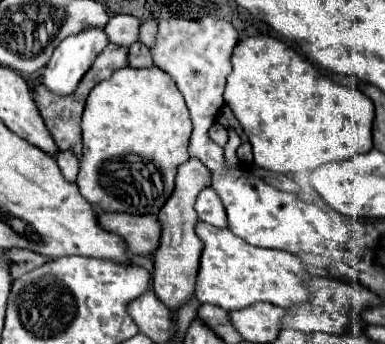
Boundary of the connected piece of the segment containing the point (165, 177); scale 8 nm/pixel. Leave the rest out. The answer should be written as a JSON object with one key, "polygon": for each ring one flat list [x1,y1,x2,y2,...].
{"polygon":[[124,67,112,73,110,79,100,81,88,95,82,115,82,159,78,171,78,187,82,197,102,211,122,211,132,215,158,213,160,207,174,191,176,167,184,163,188,155,188,141,192,133,192,121,182,93,168,73,158,67,132,69]]}

